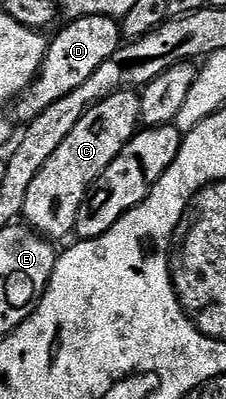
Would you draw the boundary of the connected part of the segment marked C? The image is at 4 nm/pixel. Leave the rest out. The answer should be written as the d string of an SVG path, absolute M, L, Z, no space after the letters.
M133 89L116 91L88 107L83 117L79 117L75 129L63 137L63 145L59 145L59 149L47 157L39 173L35 173L35 179L23 197L21 215L24 222L50 241L58 241L64 235L72 236L79 205L89 186L101 176L107 165L111 165L111 161L115 161L115 157L119 157L127 141L137 134L140 123L141 96Z

